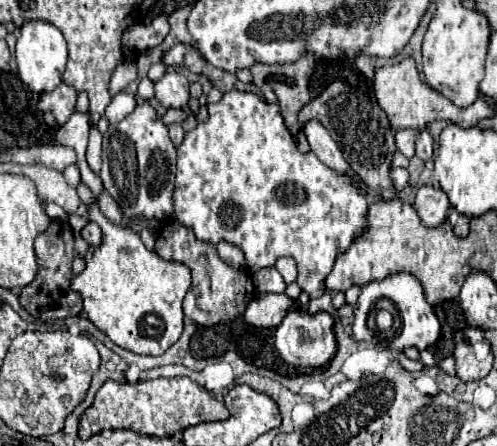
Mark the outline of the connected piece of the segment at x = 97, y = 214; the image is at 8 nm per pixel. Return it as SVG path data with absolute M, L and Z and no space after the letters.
M97 198L89 206L89 220L99 224L103 240L99 246L89 248L85 254L85 270L71 282L71 288L83 298L87 318L125 350L149 356L167 352L183 332L181 302L191 286L189 268L159 258L155 252L145 248L137 232L109 222L101 214Z

